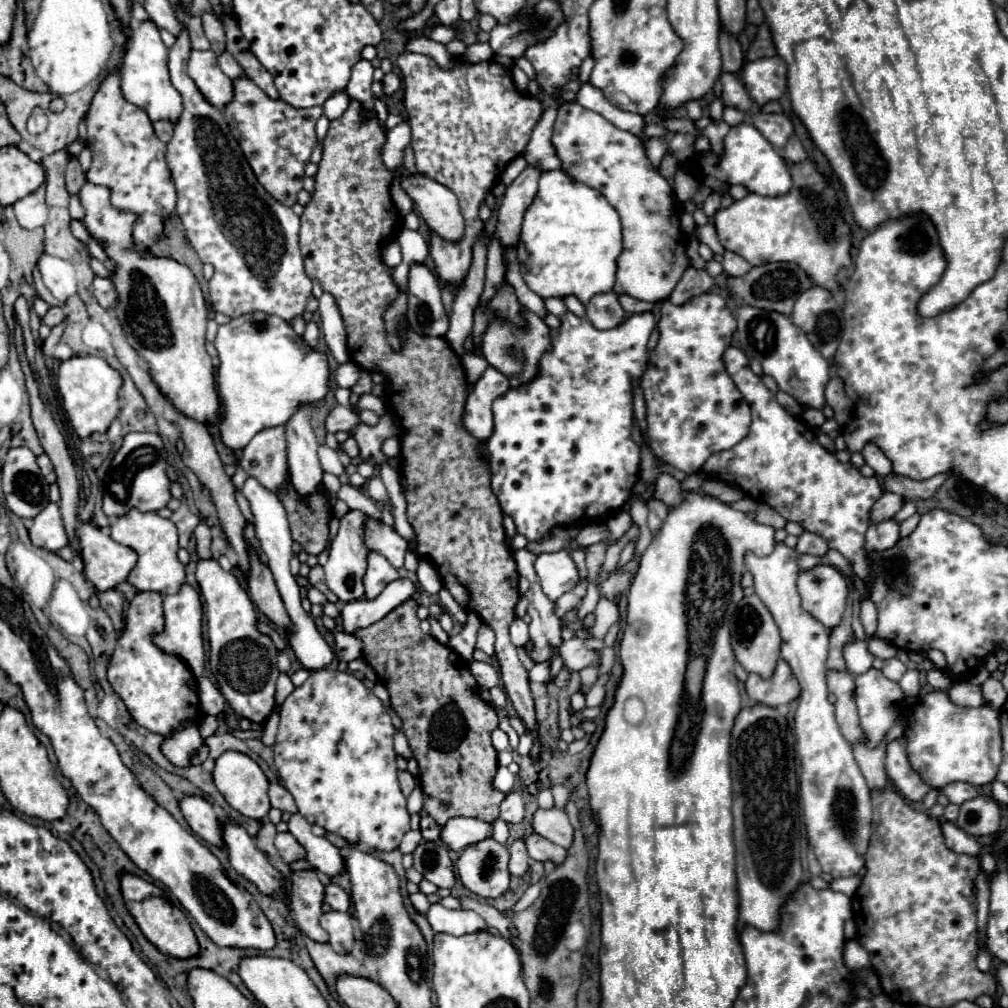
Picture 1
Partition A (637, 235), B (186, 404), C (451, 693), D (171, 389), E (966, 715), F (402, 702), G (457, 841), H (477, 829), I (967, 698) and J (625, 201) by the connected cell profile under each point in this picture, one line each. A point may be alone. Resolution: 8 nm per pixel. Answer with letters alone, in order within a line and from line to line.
A J
B D
C F
E
G H
I

